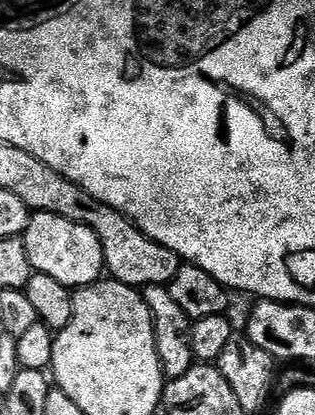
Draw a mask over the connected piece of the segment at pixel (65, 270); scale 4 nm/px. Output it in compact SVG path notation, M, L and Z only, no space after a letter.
M35 211L25 233L28 261L32 261L35 272L53 277L60 285L71 289L91 287L103 278L106 262L100 241L92 229L76 221L68 221L59 215Z

